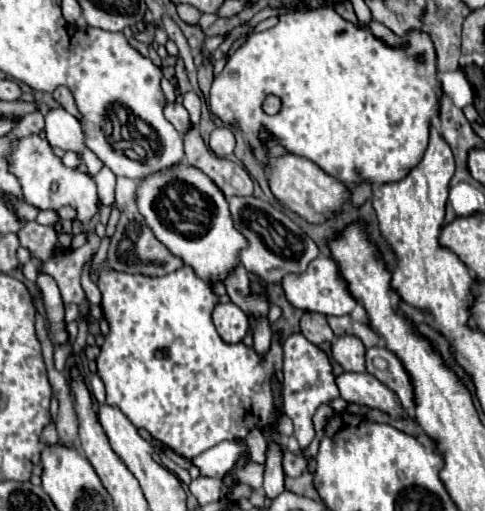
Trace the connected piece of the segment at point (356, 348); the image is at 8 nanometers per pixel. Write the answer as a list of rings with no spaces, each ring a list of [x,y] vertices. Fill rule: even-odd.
[[[352,335],[336,337],[336,341],[332,343],[332,357],[346,371],[366,373],[366,347],[358,337]]]

